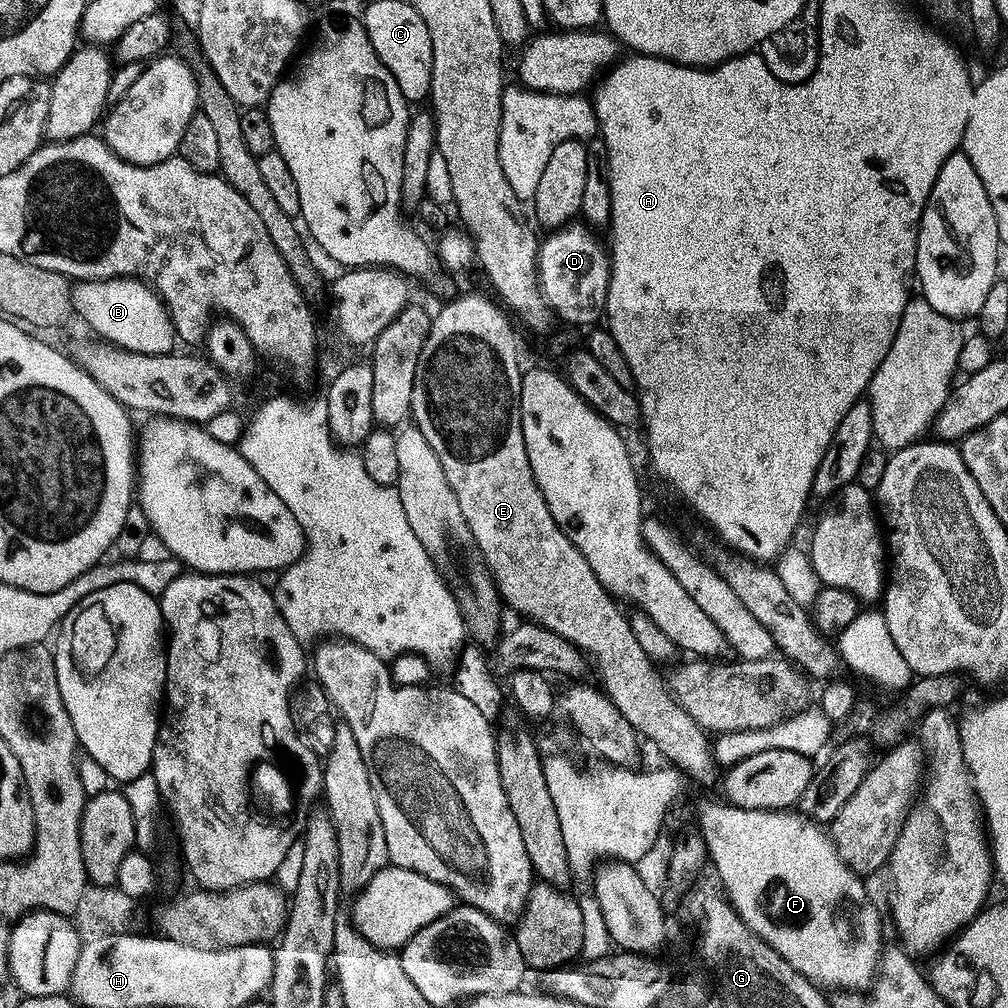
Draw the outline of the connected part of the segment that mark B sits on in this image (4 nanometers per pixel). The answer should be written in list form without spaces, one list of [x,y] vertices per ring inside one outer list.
[[[119,276],[117,280],[86,280],[77,283],[72,289],[72,307],[75,315],[81,316],[101,341],[115,344],[117,348],[124,348],[128,352],[142,352],[144,354],[160,354],[173,351],[176,335],[168,309],[155,291],[145,281],[130,276]]]

